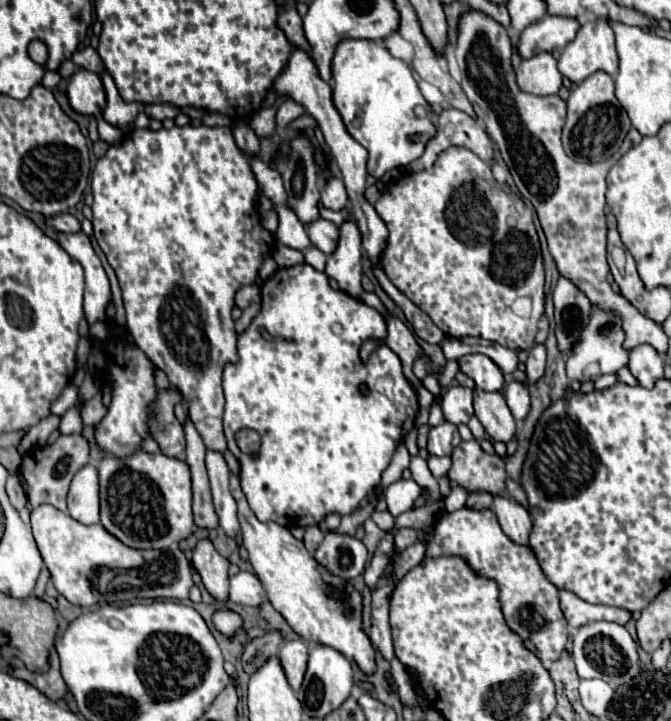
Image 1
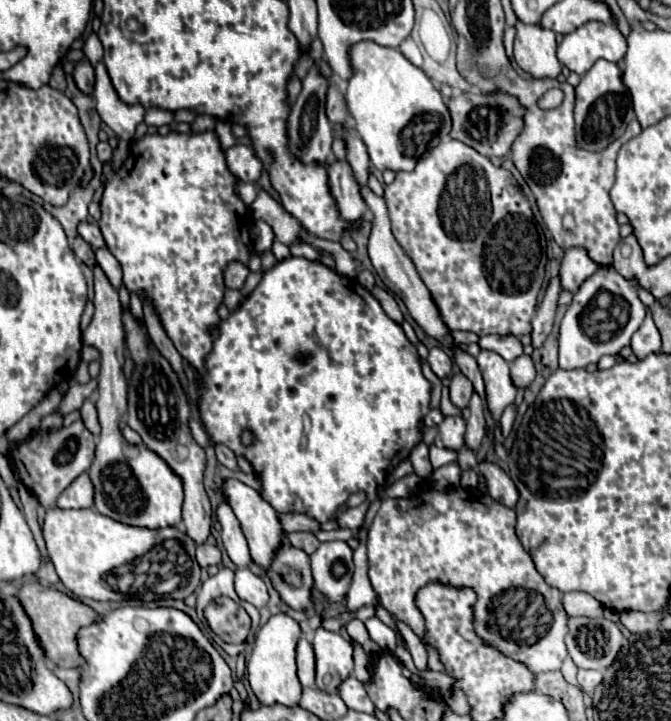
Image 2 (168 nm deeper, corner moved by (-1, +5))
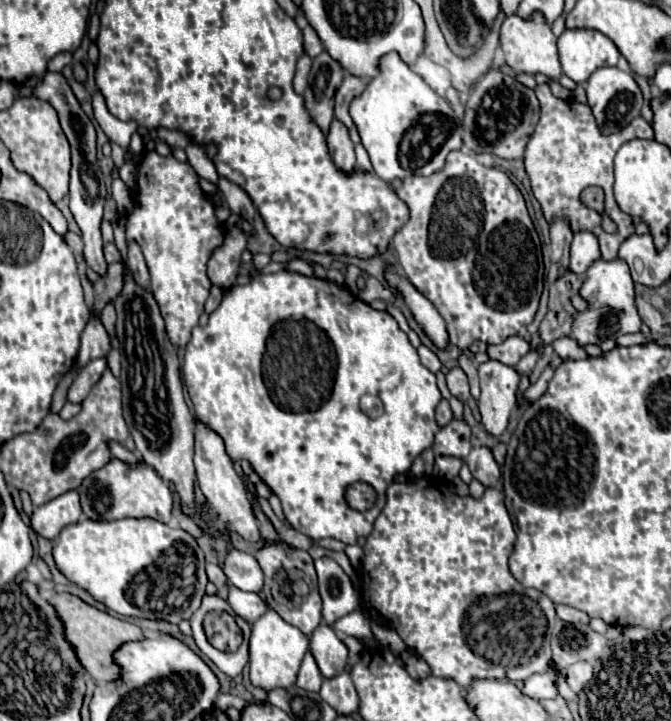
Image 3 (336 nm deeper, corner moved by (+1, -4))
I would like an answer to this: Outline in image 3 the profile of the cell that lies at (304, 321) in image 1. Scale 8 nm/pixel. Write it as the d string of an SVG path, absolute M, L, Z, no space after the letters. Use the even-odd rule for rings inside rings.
M254 264L248 266L248 276L250 276L250 282L234 284L226 290L220 306L210 314L210 318L208 318L210 322L204 328L200 328L200 326L194 328L192 338L186 344L182 378L184 378L184 384L188 388L190 400L194 404L196 418L206 422L214 432L218 432L224 438L226 452L230 454L232 460L248 460L252 464L256 474L272 488L274 494L278 494L282 508L284 508L284 516L294 530L310 536L314 540L336 538L344 544L356 544L356 540L360 536L368 536L370 530L374 528L374 520L378 518L378 514L382 512L382 506L386 504L386 488L390 486L390 482L394 482L394 478L398 474L408 472L414 458L420 456L434 442L434 434L436 434L434 410L436 410L438 402L442 400L440 390L436 386L436 376L420 364L416 348L410 344L408 336L398 328L398 324L392 316L388 316L386 312L378 312L378 310L370 308L366 302L352 296L346 288L336 286L328 280L320 280L316 276L302 276L302 274L290 272L290 270L280 270L274 274L262 274ZM364 394L374 394L382 400L384 414L380 418L368 418L360 410L358 402ZM360 480L372 484L378 492L378 500L376 500L374 510L356 512L356 510L350 510L348 504L344 502L346 486L352 482L360 482Z

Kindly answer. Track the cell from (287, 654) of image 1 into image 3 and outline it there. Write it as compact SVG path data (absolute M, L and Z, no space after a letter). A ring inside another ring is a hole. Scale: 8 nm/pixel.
M308 652L308 654L304 656L302 666L300 666L300 672L298 672L296 684L298 684L302 690L318 692L320 686L322 686L322 680L324 680L324 676L320 674L320 670L318 670L318 666L316 666L314 656L312 656L312 652Z

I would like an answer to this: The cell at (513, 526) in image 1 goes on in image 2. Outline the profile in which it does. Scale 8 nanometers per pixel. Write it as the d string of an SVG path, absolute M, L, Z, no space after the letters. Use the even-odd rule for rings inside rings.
M482 463L482 465L478 467L478 471L486 477L488 495L490 495L494 501L498 501L498 503L514 509L516 503L518 503L520 493L518 493L518 489L516 489L516 485L512 483L512 479L510 479L498 465L494 465L494 463Z

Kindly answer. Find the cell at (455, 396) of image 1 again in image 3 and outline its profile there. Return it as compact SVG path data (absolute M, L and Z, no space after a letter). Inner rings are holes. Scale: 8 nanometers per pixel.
M456 366L456 368L448 370L448 372L446 372L446 382L448 382L448 390L452 392L452 396L460 398L462 402L468 400L470 388L468 388L468 378L466 378L466 374L464 374L462 368Z

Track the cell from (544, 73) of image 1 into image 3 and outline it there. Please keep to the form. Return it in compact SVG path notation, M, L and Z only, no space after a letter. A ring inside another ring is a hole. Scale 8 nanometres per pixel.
M532 12L530 18L520 18L518 14L504 16L502 28L500 28L500 48L504 52L506 64L512 66L516 72L544 74L552 80L558 80L562 74L558 48L556 48L556 36L552 34L550 24L546 22L542 12Z

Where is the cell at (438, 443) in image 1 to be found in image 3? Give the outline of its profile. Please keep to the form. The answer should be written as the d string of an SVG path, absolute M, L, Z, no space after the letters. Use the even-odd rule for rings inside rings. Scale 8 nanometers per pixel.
M452 420L446 426L440 428L440 432L434 438L432 450L434 454L440 456L456 456L456 458L466 458L466 454L470 452L472 444L470 444L470 426L464 420Z

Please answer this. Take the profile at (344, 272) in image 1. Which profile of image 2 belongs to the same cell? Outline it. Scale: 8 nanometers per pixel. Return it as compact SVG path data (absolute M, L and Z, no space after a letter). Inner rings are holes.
M330 161L328 181L342 219L348 223L360 223L364 219L366 205L356 179L352 177L350 165L346 161Z

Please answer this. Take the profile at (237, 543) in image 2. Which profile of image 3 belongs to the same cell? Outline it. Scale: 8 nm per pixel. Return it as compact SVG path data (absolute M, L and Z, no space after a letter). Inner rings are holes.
M230 548L230 554L224 558L224 574L230 584L244 592L260 592L264 586L264 574L258 560L236 548Z

